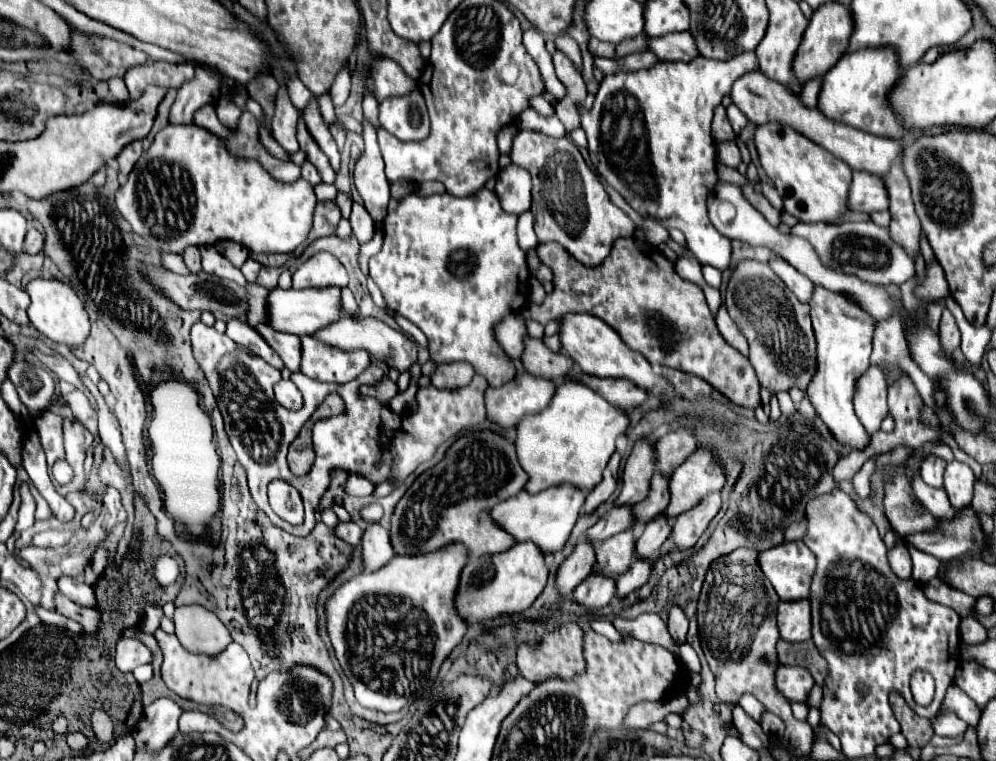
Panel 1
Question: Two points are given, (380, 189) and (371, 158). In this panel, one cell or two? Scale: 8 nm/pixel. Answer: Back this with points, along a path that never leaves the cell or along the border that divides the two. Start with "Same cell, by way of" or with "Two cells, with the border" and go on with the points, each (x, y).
Same cell, by way of (371, 176)

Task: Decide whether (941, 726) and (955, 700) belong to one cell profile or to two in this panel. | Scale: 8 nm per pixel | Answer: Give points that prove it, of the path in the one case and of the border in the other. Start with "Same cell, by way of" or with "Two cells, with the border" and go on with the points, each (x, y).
Two cells, with the border (939, 715), (953, 713), (954, 715), (957, 715), (963, 722), (966, 722), (967, 726)

